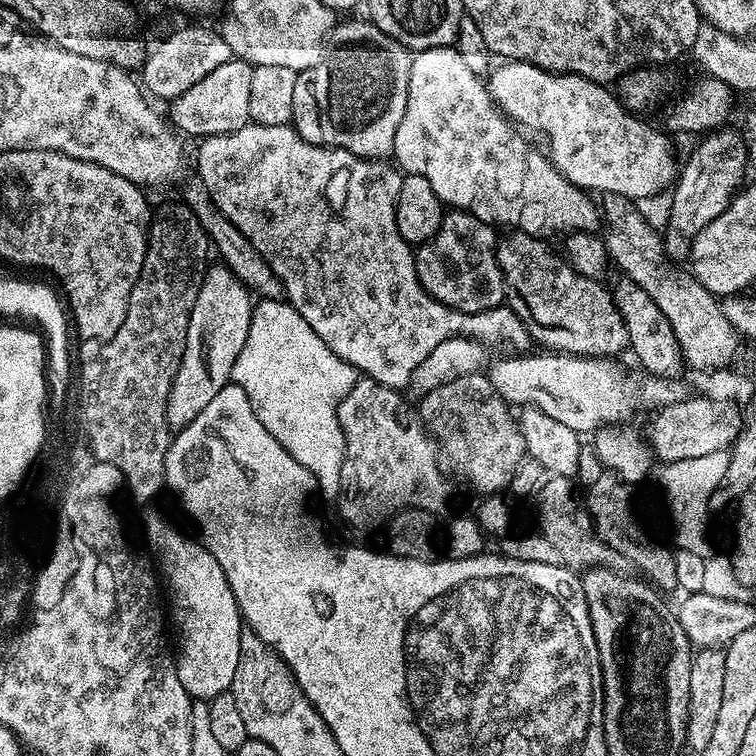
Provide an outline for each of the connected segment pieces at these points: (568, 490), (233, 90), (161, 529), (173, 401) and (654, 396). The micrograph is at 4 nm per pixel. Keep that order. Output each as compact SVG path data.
M549 475L546 479L536 494L540 522L538 528L546 540L558 548L562 558L570 562L571 570L578 572L589 567L607 567L616 571L627 569L630 564L628 557L596 532L587 507L581 501L576 501L575 483L566 476Z
M233 58L222 62L218 70L210 70L202 82L194 82L190 90L174 97L167 105L166 116L172 127L185 137L195 138L229 136L234 130L245 128L250 123L247 111L252 69L253 65Z
M152 512L145 518L144 532L156 555L155 563L166 585L167 595L168 592L172 595L170 620L176 623L174 663L178 682L182 682L193 701L213 700L218 694L231 689L234 670L238 670L242 617L230 590L230 582L226 582L226 574L222 566L218 566L218 558L210 554L208 547L195 535L187 536L162 513Z
M223 263L214 264L205 271L194 298L194 306L190 310L190 326L186 326L186 346L170 386L164 418L167 427L172 430L185 428L194 422L194 418L206 410L206 405L212 401L214 394L218 394L218 390L230 383L234 362L242 352L250 328L253 293Z
M553 350L542 354L520 354L513 357L514 360L493 359L486 368L488 381L505 404L540 408L542 414L550 414L554 422L562 422L562 426L570 426L578 434L592 434L603 426L623 421L620 419L636 407L659 410L673 399L667 379L648 374L636 388L635 376L622 365L615 364L615 359L589 358Z

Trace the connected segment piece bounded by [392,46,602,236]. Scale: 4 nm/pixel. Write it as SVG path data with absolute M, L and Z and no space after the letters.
M455 47L431 48L413 55L408 79L408 97L392 147L395 163L407 175L426 178L426 182L434 186L434 194L438 194L441 204L469 212L485 224L509 224L509 229L519 230L531 236L540 236L543 228L595 233L600 220L602 221L597 201L592 201L588 197L591 195L585 189L571 184L547 155L541 149L539 152L527 138L529 139L493 104L485 81L473 74L470 66L466 66L462 53Z

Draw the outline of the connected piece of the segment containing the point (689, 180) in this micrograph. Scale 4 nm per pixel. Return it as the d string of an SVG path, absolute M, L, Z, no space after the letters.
M729 126L721 127L719 130L709 131L701 135L696 144L696 149L688 156L688 161L683 161L679 169L674 187L671 189L672 213L668 216L668 236L663 237L663 251L668 251L673 256L673 261L680 262L680 259L687 257L692 251L692 241L714 218L718 218L728 208L728 203L732 201L734 193L741 187L740 179L744 176L744 167L750 164L748 158L748 145L741 133L736 132Z

